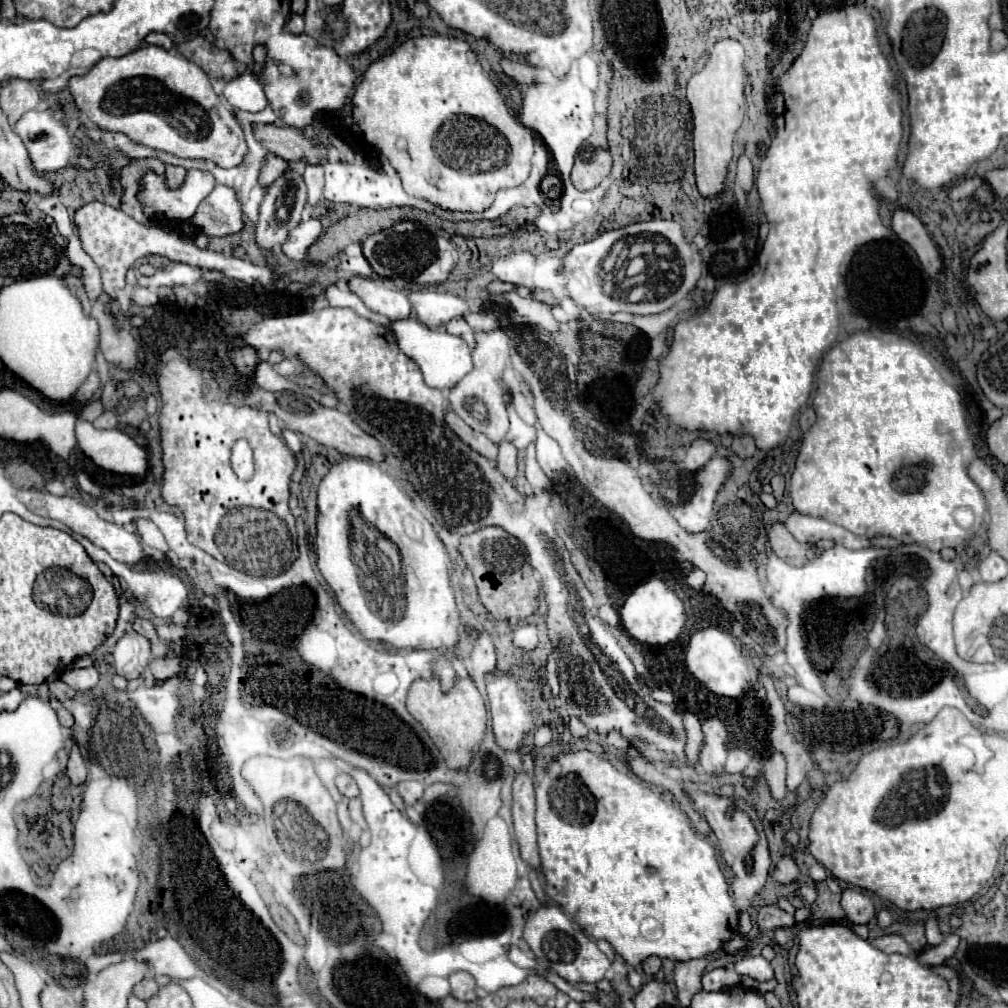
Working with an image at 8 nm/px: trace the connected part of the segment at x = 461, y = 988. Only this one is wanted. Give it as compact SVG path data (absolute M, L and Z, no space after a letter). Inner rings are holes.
M455 972L449 976L449 982L451 982L451 996L457 998L457 1000L475 1000L477 994L475 994L475 980L469 972Z

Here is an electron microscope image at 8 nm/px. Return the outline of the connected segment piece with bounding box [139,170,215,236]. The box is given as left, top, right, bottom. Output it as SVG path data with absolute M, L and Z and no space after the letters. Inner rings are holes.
M189 170L183 186L179 186L175 190L171 190L167 186L165 176L157 176L153 172L147 172L143 176L143 188L139 192L139 200L141 200L143 208L145 208L145 212L153 220L157 220L157 222L163 222L163 220L165 222L175 222L175 226L181 228L183 234L193 236L195 234L195 228L191 224L187 224L187 220L195 214L195 210L201 204L201 200L205 200L209 196L209 192L213 190L213 186L215 186L215 178L209 172L201 172L201 170Z

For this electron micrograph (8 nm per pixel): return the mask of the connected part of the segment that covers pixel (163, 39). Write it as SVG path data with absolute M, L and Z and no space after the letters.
M151 32L149 36L145 36L145 42L147 44L155 44L159 48L165 48L165 50L171 50L173 48L173 40L161 32Z

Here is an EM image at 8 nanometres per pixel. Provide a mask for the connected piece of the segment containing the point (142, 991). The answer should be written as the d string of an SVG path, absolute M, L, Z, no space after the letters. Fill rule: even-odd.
M145 978L145 980L141 980L141 982L135 986L133 994L139 996L141 1000L149 1000L151 996L157 994L157 990L159 990L159 984L157 984L153 978Z

